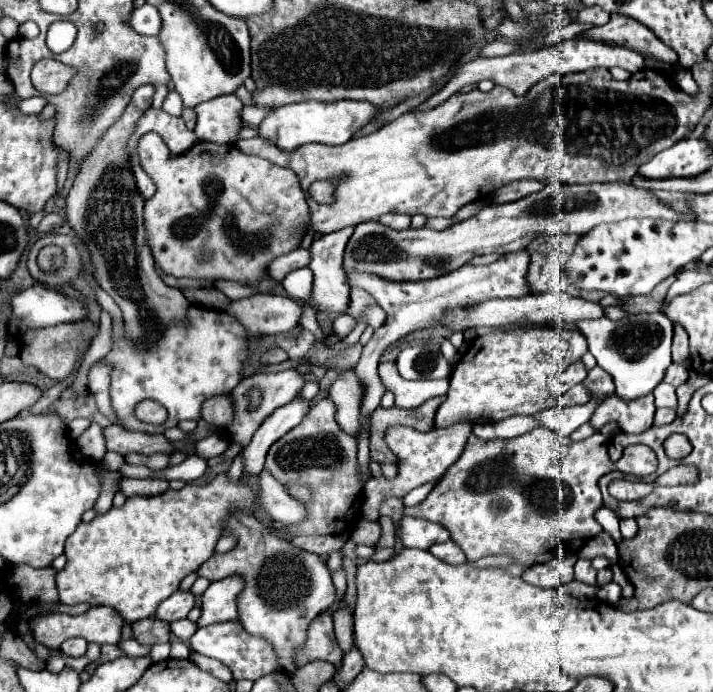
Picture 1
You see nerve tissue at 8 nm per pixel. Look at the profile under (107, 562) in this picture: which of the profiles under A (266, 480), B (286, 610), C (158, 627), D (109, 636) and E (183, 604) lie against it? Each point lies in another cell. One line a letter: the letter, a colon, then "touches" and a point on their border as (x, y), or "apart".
A: touches (256, 493)
B: touches (230, 513)
C: touches (142, 618)
D: touches (112, 608)
E: touches (163, 600)

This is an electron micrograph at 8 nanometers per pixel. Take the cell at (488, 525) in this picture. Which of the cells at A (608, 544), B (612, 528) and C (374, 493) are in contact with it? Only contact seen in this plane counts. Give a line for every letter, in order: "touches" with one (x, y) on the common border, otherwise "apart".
A: touches (588, 541)
B: touches (597, 520)
C: touches (455, 460)

